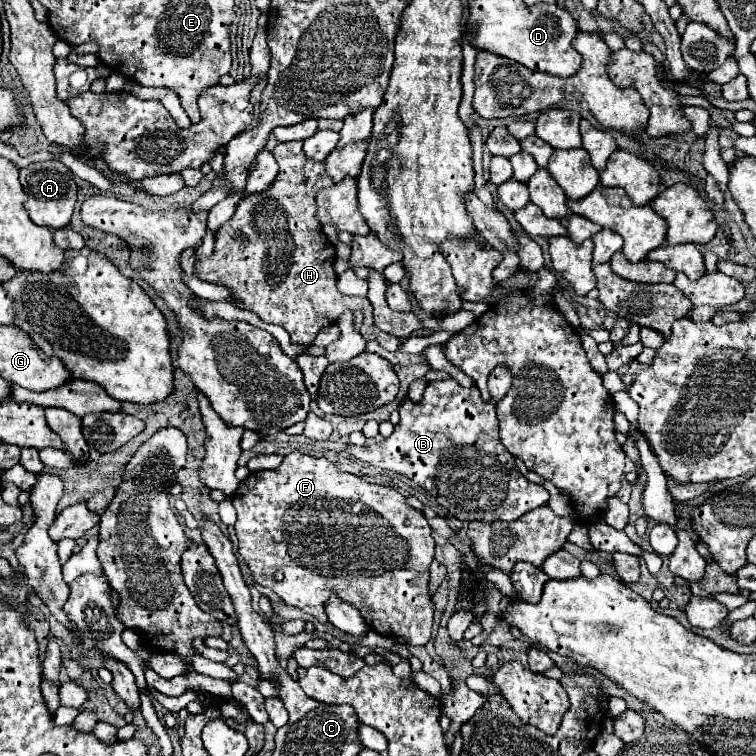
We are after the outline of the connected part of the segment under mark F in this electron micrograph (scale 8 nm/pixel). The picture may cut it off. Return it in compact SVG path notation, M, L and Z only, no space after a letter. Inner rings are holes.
M288 455L278 469L250 473L232 495L232 503L238 513L234 525L238 553L250 567L258 585L276 591L286 605L300 607L316 619L326 619L322 609L324 601L328 601L330 593L336 593L340 599L352 603L374 631L386 637L404 637L410 645L428 643L434 617L428 595L430 547L434 547L434 539L426 517L410 507L398 491L342 473L328 459ZM378 569L392 571L378 575ZM276 571L284 573L282 581L274 579Z

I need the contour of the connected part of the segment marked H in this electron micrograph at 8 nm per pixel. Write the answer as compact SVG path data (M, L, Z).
M302 141L278 143L274 147L274 159L280 165L280 173L274 185L260 193L260 195L246 195L240 205L236 207L234 217L224 223L216 231L216 245L212 257L206 261L196 261L194 271L202 281L224 285L230 289L230 301L246 311L256 313L264 323L274 323L284 327L290 333L292 343L310 343L318 331L326 325L338 321L338 317L350 309L360 309L364 313L362 323L362 337L370 341L378 341L388 351L398 351L400 339L388 333L382 333L372 321L372 305L368 299L360 297L346 297L336 287L336 273L334 273L334 245L322 233L320 221L316 219L316 193L324 187L332 185L332 179L324 171L324 163L316 163L308 159L302 151Z

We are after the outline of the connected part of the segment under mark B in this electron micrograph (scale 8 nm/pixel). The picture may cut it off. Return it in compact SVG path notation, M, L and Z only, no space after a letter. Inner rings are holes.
M454 379L434 381L426 387L424 397L420 403L406 401L398 407L400 423L394 427L394 433L388 439L378 443L368 443L362 447L348 447L348 451L356 457L366 461L368 465L382 467L404 475L424 487L438 505L446 507L448 513L464 523L470 521L514 521L520 515L542 507L548 503L550 495L542 485L530 483L526 477L518 475L514 457L508 455L504 445L498 439L498 419L496 419L496 401L484 401L480 397L478 387L462 387Z

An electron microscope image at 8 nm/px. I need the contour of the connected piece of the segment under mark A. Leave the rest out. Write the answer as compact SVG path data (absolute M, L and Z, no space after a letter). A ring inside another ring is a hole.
M42 161L42 163L30 163L28 167L20 169L20 183L28 195L28 201L24 203L30 219L36 225L44 225L50 229L62 229L68 227L70 217L74 213L74 203L76 203L76 193L78 187L74 183L72 171L58 163L58 161Z

